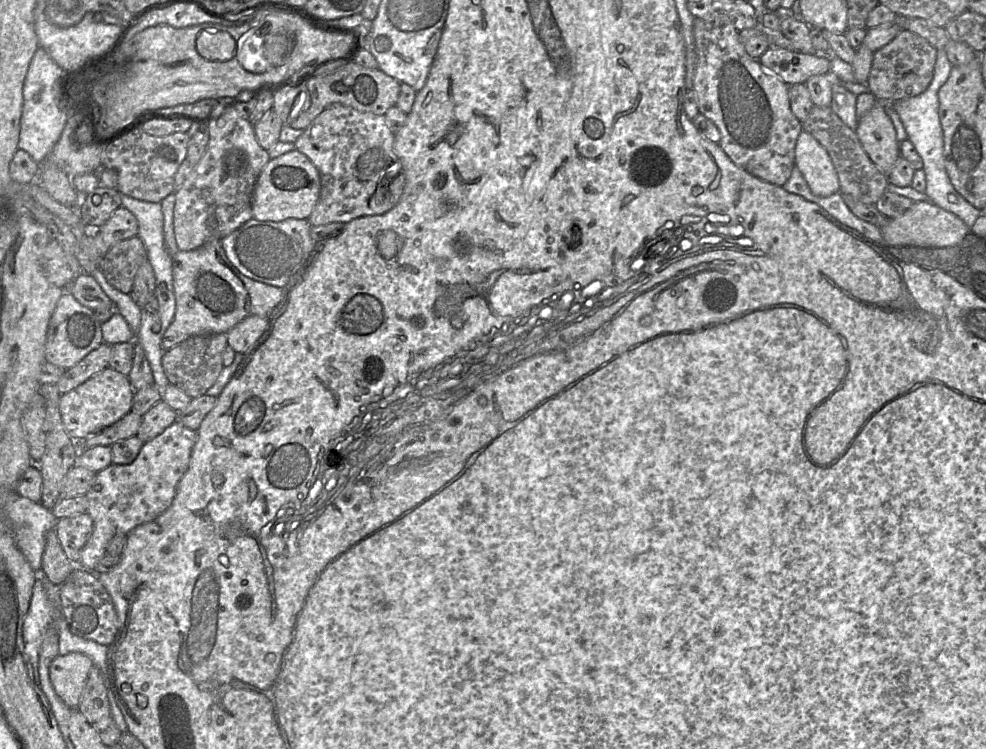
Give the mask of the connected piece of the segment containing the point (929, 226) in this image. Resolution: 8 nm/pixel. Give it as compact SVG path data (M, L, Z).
M915 201L911 207L899 217L888 219L883 227L879 227L882 232L885 246L918 246L918 247L947 247L958 244L970 231L967 225L955 214L944 210L931 201Z

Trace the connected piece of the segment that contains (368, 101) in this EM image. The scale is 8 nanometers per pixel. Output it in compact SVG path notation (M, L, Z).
M347 59L333 66L324 66L315 72L307 81L307 88L311 97L311 105L309 109L292 120L290 126L296 130L305 130L314 119L332 104L339 103L344 106L351 107L360 112L369 112L376 115L384 115L387 110L396 105L400 94L400 82L395 78L385 74L379 68L365 68L355 61Z

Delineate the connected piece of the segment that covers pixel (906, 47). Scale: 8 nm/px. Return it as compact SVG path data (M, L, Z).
M907 29L874 53L867 80L868 91L878 102L896 102L917 96L930 85L937 60L937 49L925 38Z

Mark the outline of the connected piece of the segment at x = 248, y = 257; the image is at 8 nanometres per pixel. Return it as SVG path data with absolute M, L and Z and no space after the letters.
M250 219L221 239L228 260L239 272L258 282L285 289L296 272L309 259L315 241L310 236L311 224L305 219L281 222Z

